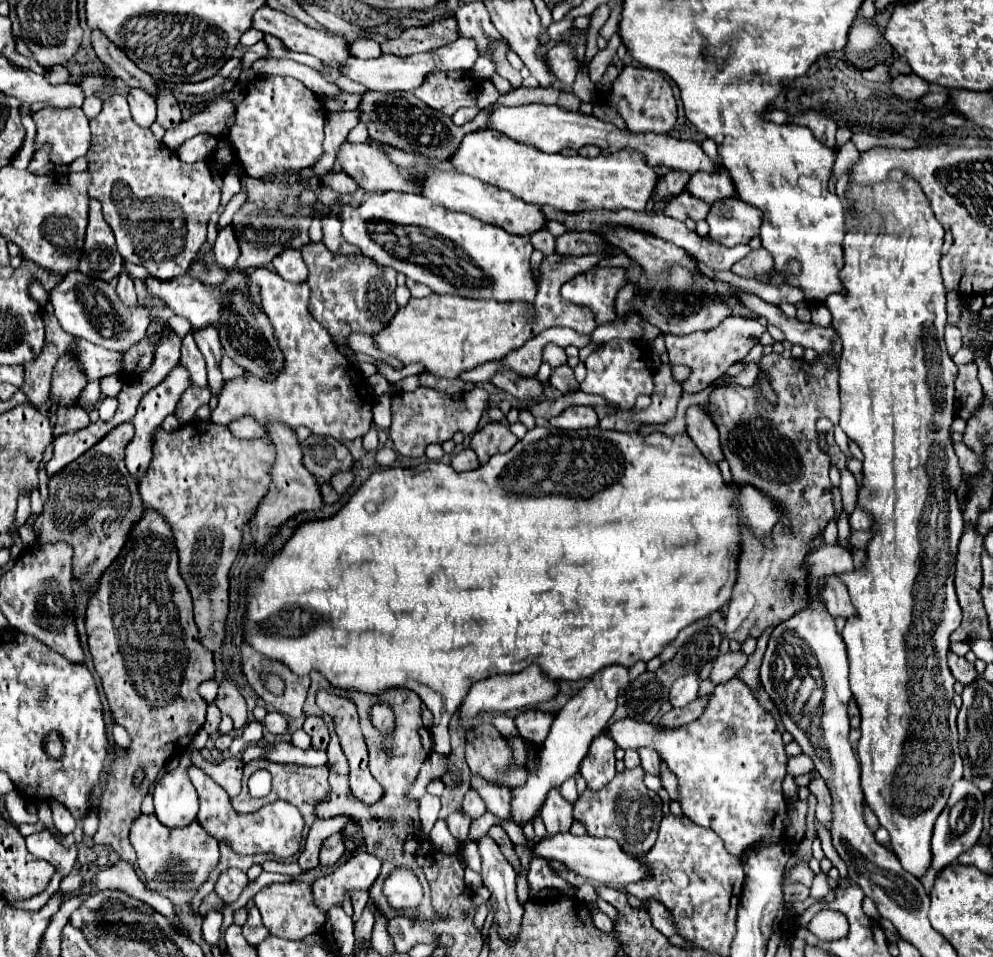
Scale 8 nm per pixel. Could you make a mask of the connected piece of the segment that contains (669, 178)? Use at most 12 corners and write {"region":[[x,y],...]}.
{"region":[[684,170],[660,178],[660,196],[680,194],[690,180]]}

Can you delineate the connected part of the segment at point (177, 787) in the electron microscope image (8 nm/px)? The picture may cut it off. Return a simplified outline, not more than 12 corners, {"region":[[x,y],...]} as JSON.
{"region":[[198,730],[174,772],[154,788],[156,816],[168,828],[188,826],[198,794],[186,774],[192,749],[209,735]]}

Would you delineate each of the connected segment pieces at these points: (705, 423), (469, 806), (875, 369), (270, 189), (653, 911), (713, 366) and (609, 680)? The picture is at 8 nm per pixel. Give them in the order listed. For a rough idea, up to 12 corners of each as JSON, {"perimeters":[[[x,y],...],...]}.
{"perimeters":[[[698,406],[686,410],[688,436],[708,462],[724,460],[716,424]],[[474,788],[464,796],[466,814],[478,818],[486,812],[486,804]],[[846,190],[844,574],[868,808],[922,878],[962,776],[944,228]],[[242,176],[238,268],[304,248],[312,206],[296,176]],[[650,900],[646,910],[650,912],[654,926],[664,936],[676,936],[672,926],[672,914]],[[730,316],[688,336],[666,334],[670,362],[700,392],[758,344],[756,318]],[[606,666],[556,714],[536,774],[512,790],[532,820],[550,788],[578,772],[630,684]]]}

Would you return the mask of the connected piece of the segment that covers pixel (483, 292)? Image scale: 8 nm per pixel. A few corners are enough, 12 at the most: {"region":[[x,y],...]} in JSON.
{"region":[[418,194],[340,204],[344,240],[436,294],[536,298],[530,238]]}

